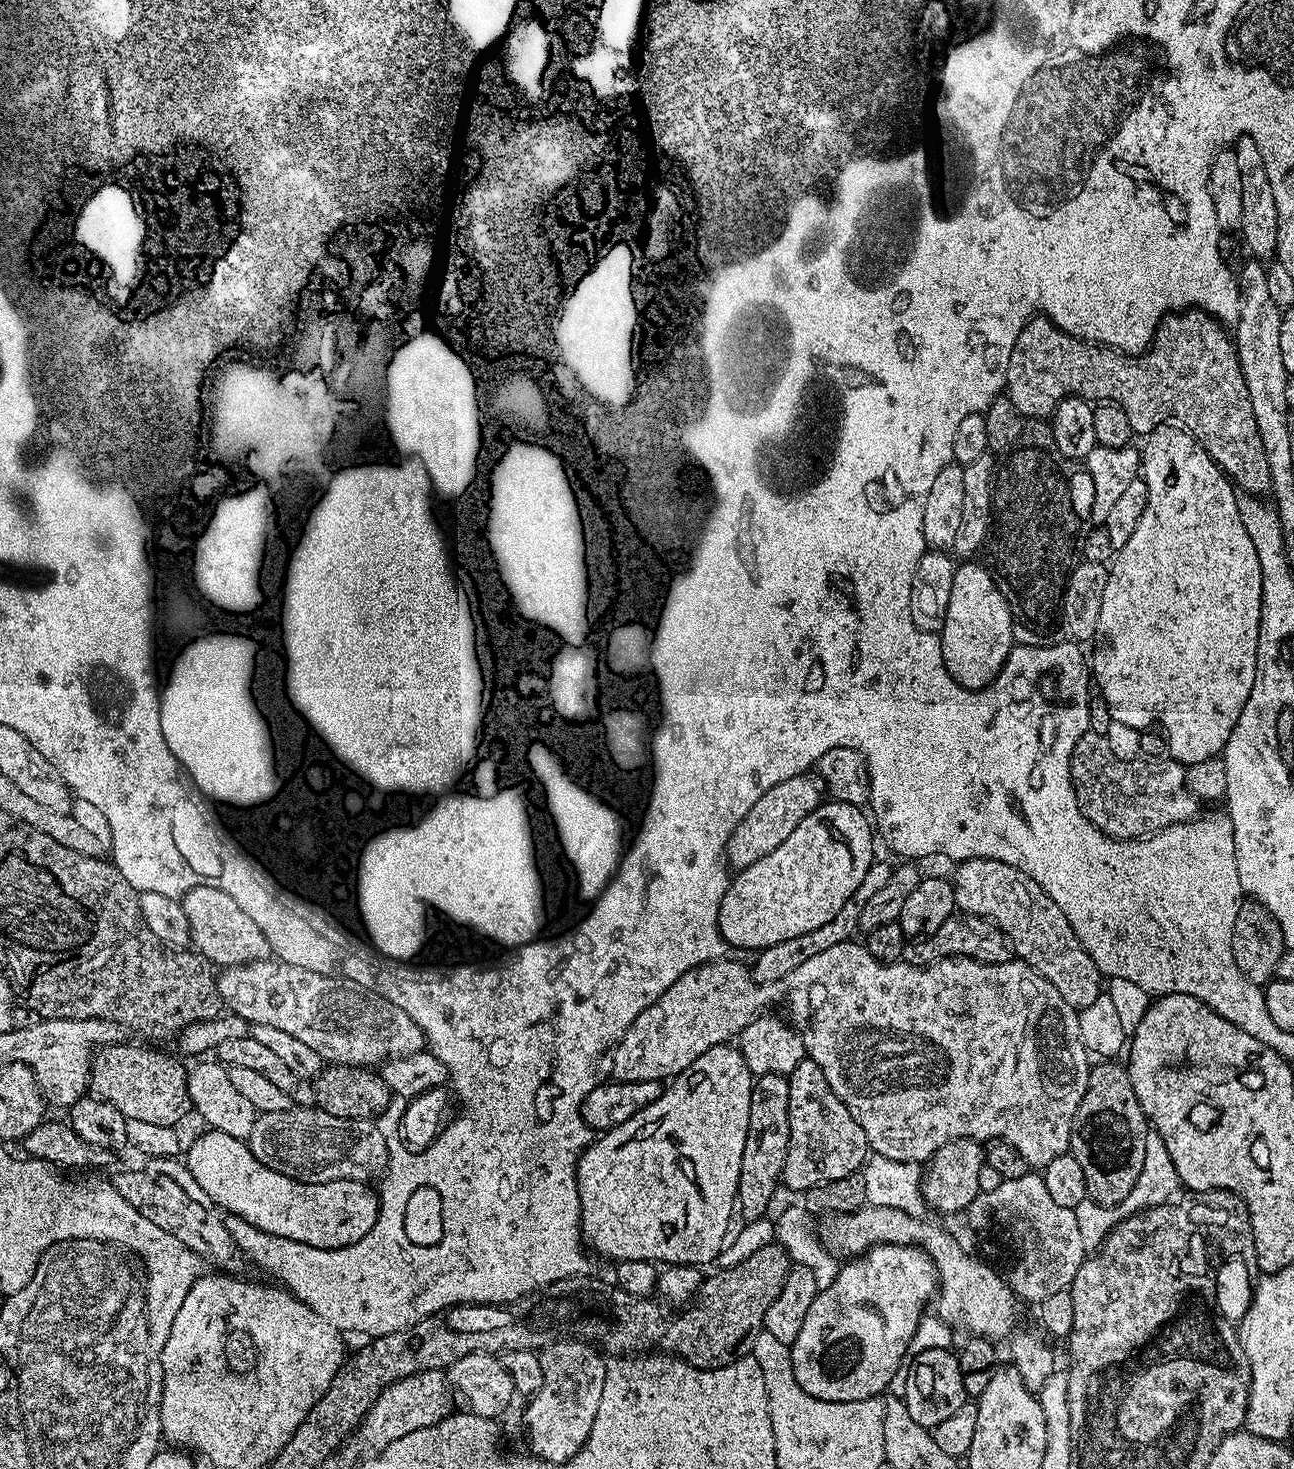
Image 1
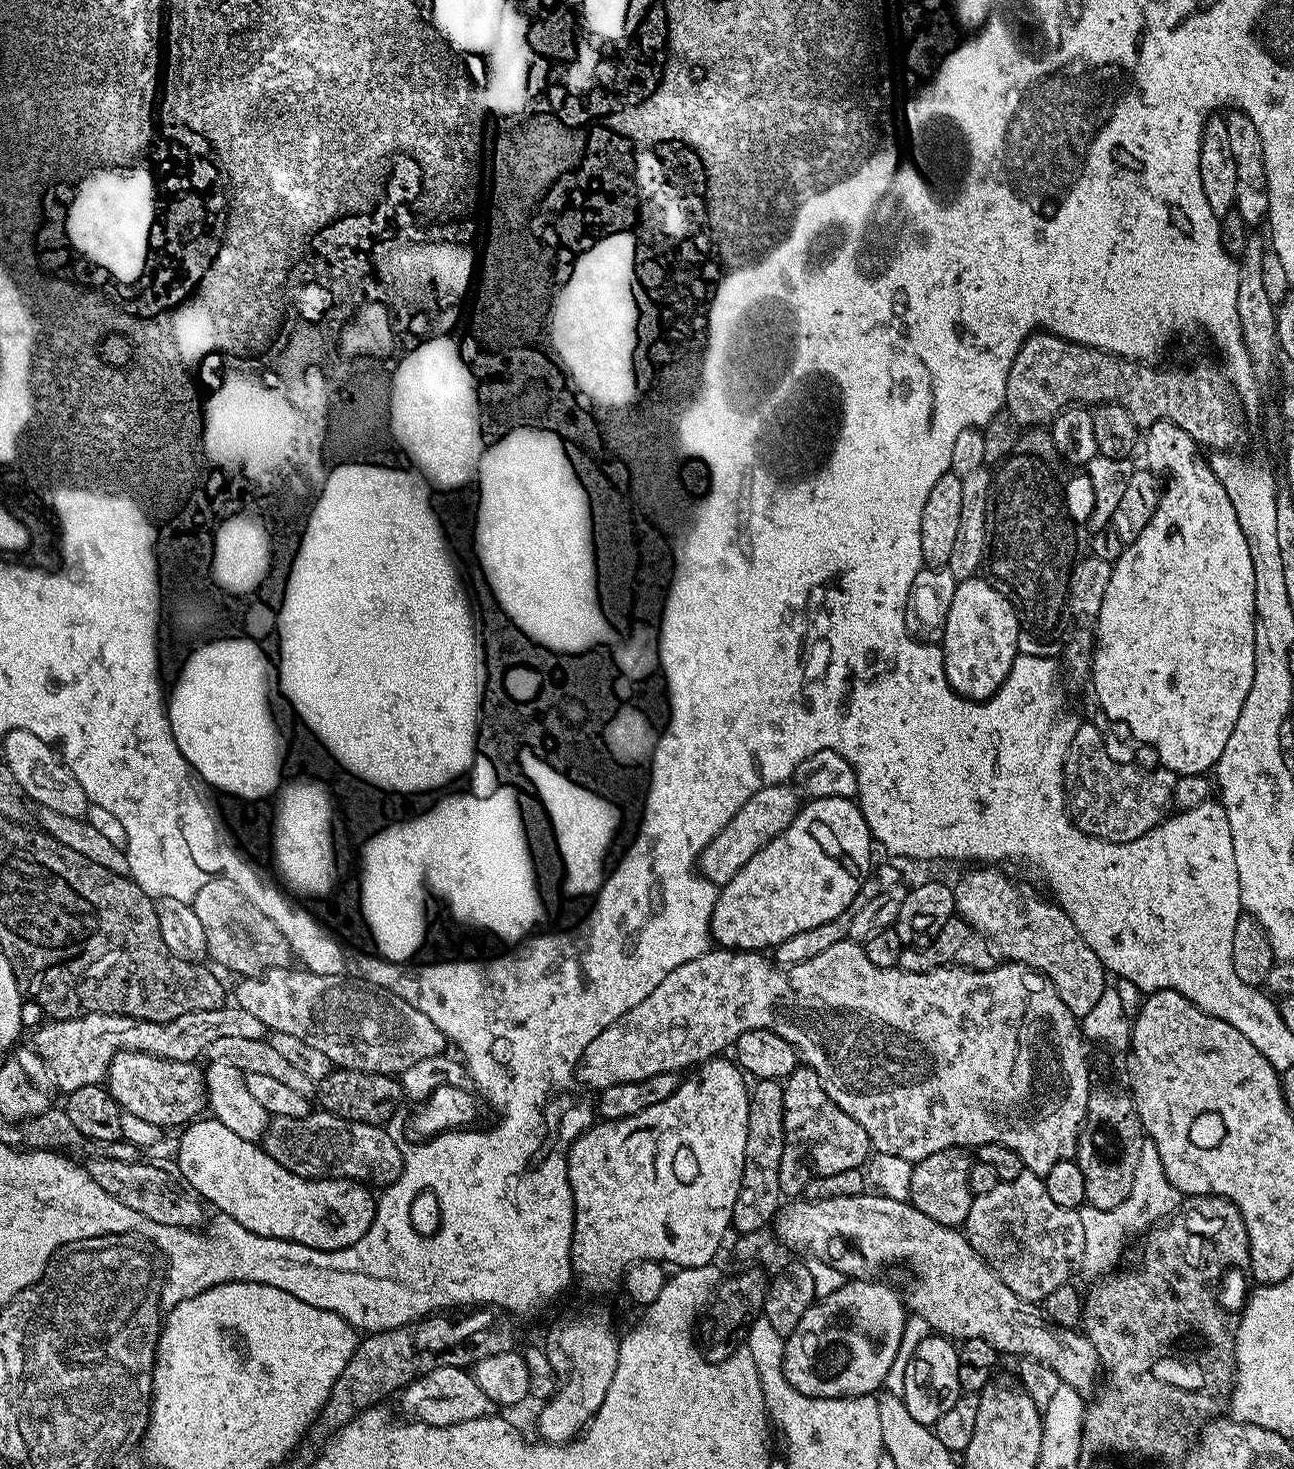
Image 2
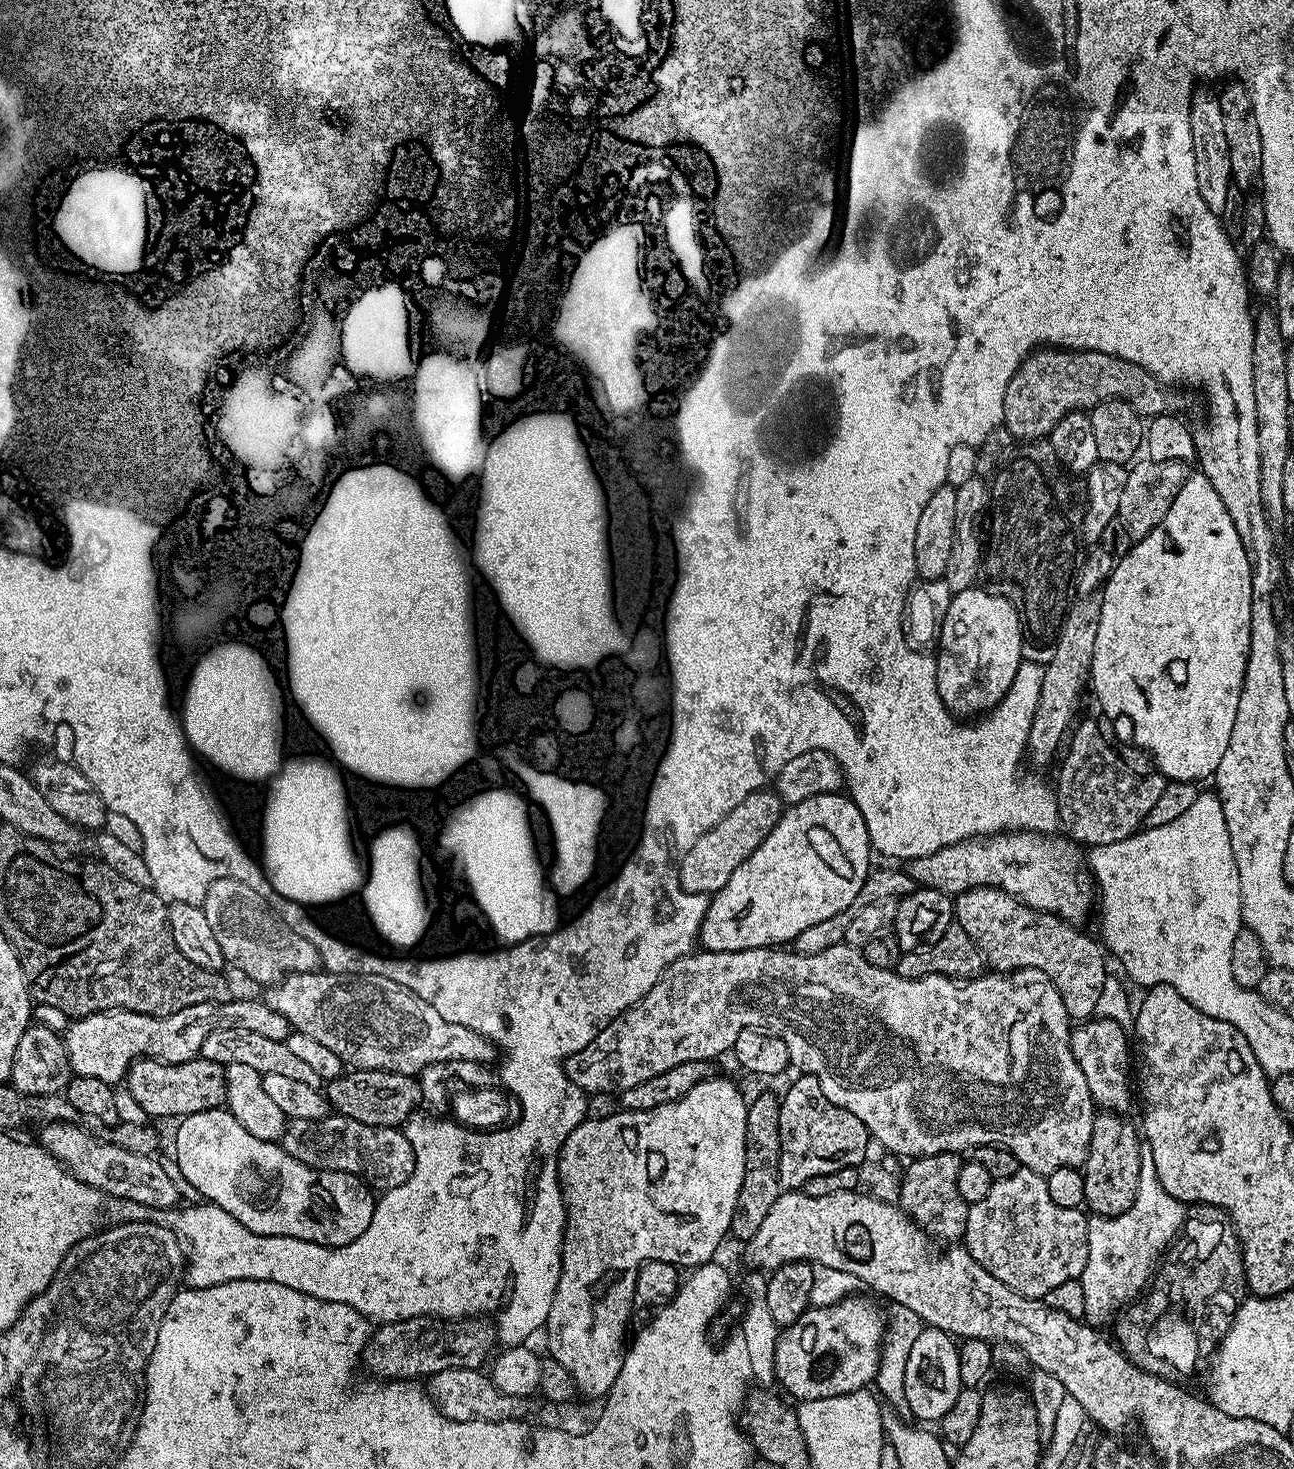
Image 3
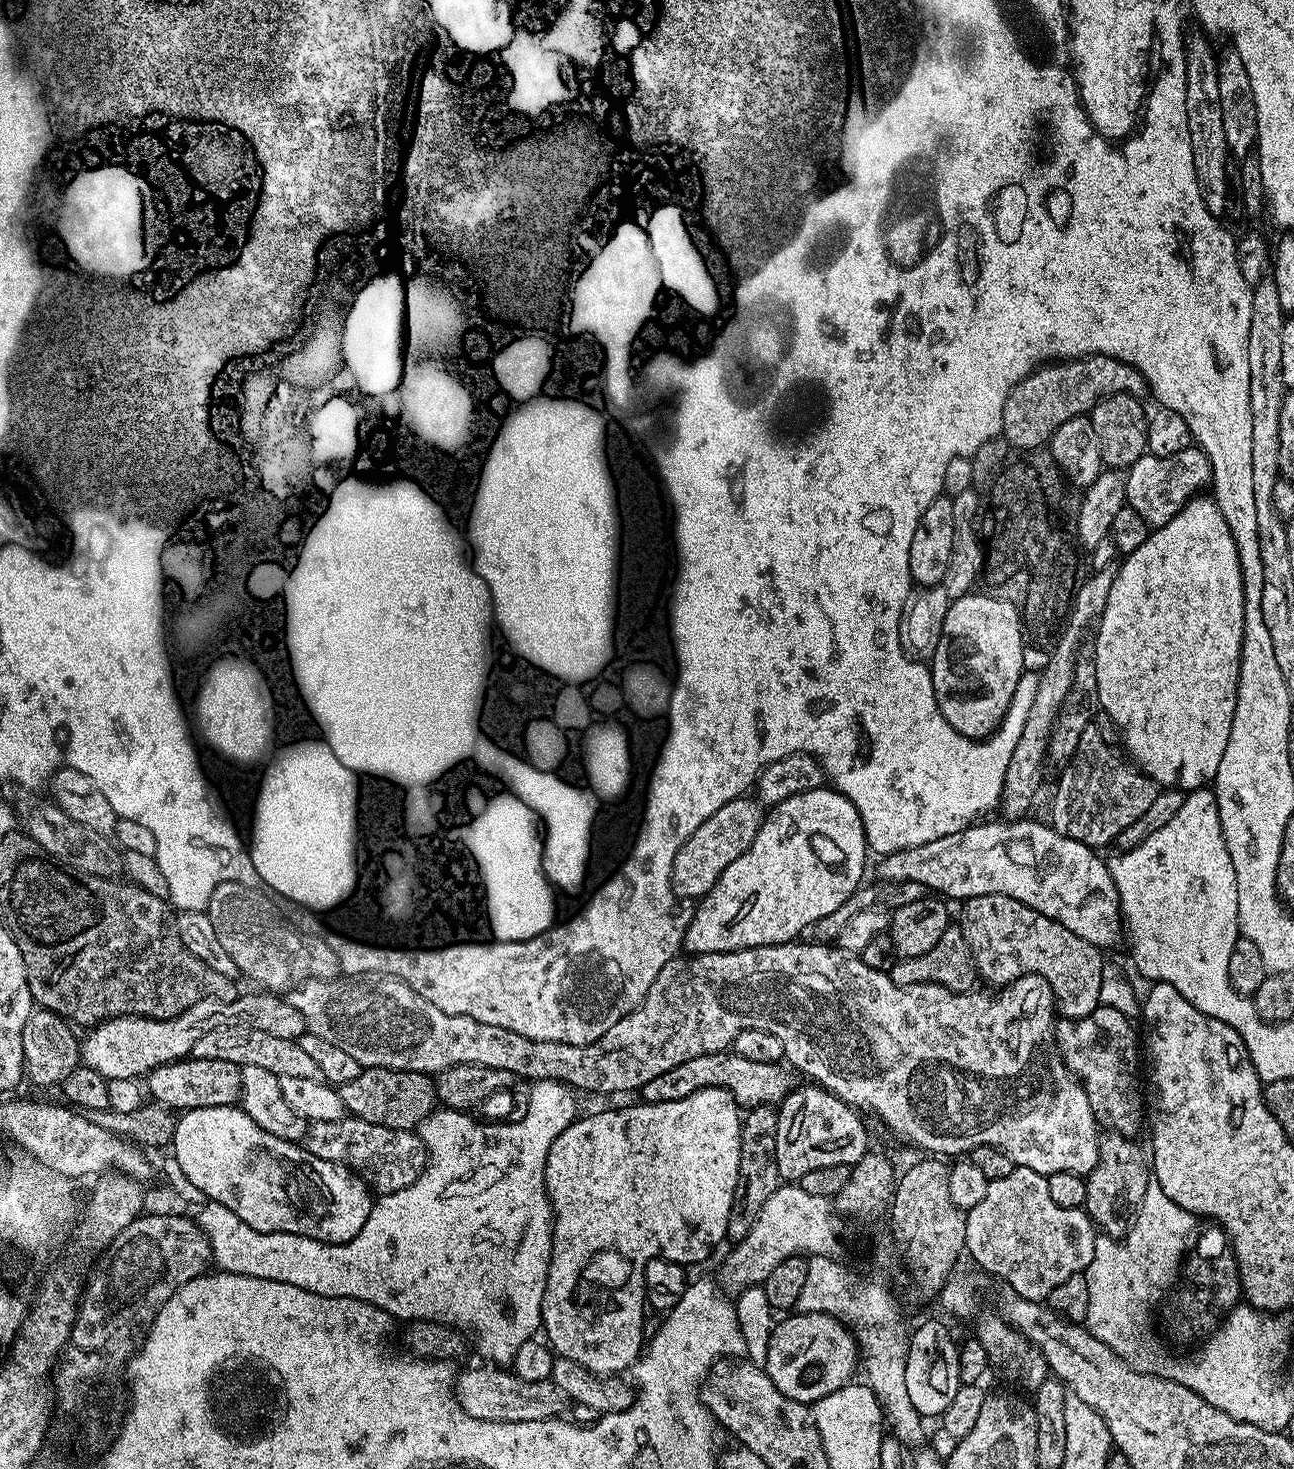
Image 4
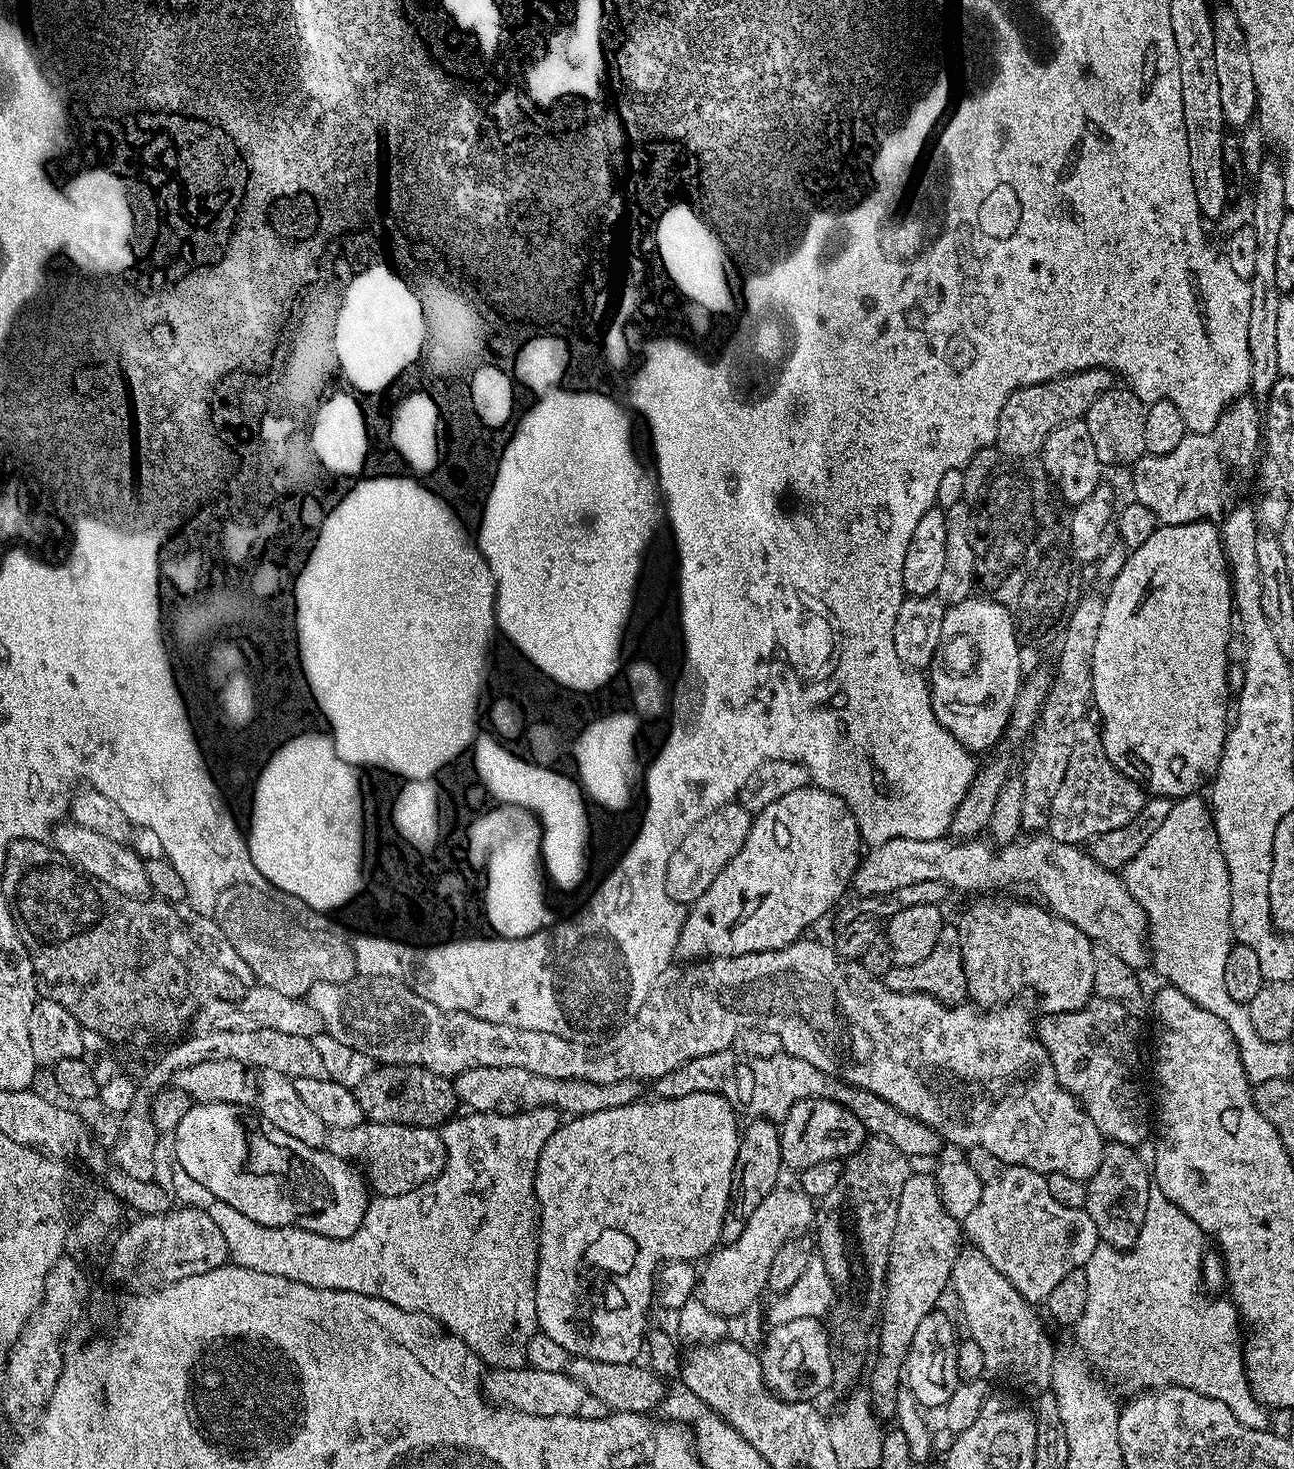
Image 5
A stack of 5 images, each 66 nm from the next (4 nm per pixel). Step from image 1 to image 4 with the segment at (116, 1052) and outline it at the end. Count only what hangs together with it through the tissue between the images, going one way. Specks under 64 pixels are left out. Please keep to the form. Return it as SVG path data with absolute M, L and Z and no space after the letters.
M175 1060L173 1064L163 1064L147 1073L146 1092L155 1103L173 1110L235 1105L240 1098L240 1069L241 1065L225 1060Z

